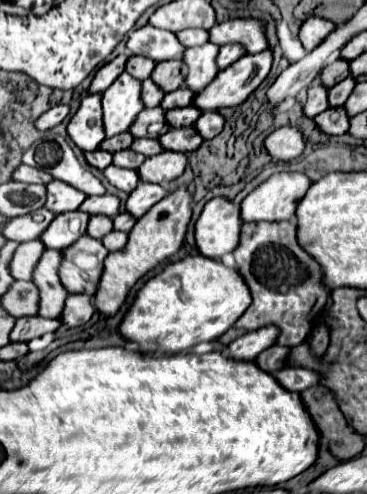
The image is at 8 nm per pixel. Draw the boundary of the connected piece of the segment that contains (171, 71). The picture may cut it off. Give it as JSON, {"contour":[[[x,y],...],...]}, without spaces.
{"contour":[[[171,59],[171,61],[161,61],[155,67],[155,73],[151,75],[151,79],[165,91],[175,91],[185,83],[185,75],[183,75],[183,61],[181,59]]]}

